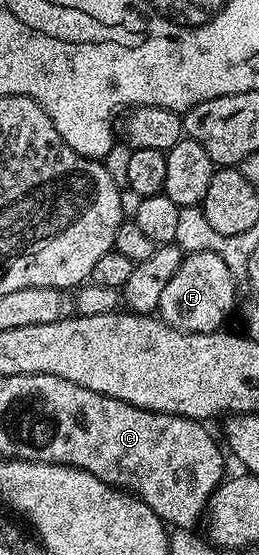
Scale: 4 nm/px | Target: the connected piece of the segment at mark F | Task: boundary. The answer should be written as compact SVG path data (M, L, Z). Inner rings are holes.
M192 252L184 255L181 266L161 293L158 319L182 332L218 332L224 327L227 315L235 304L237 281L229 274L229 266L217 254Z

